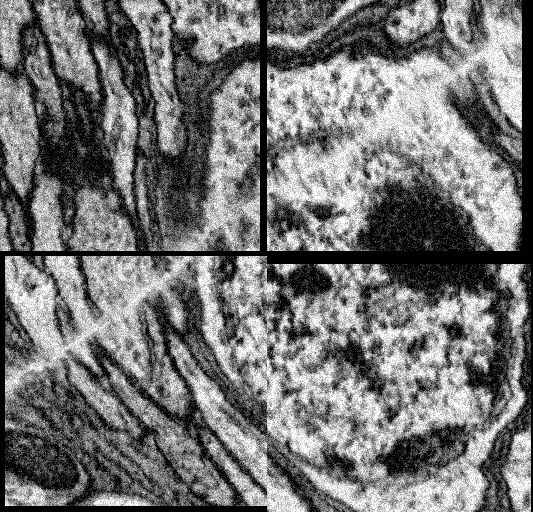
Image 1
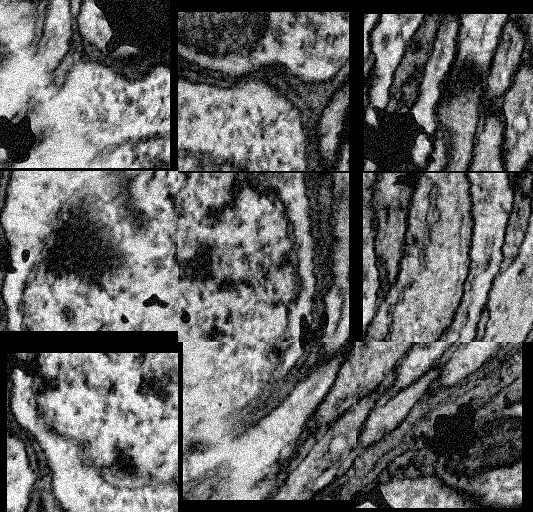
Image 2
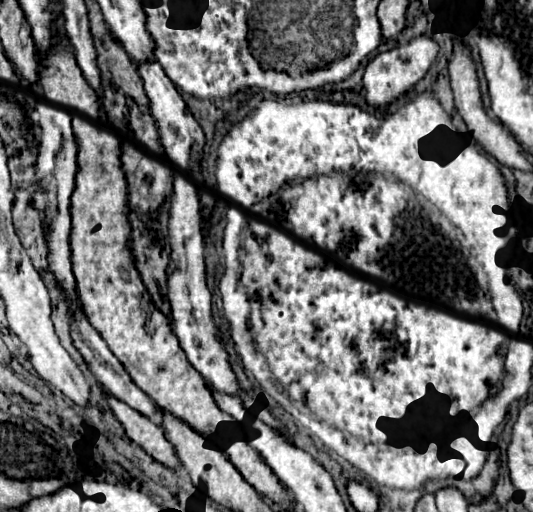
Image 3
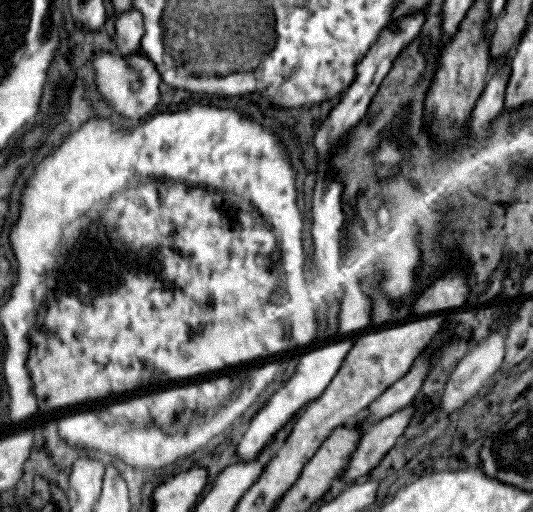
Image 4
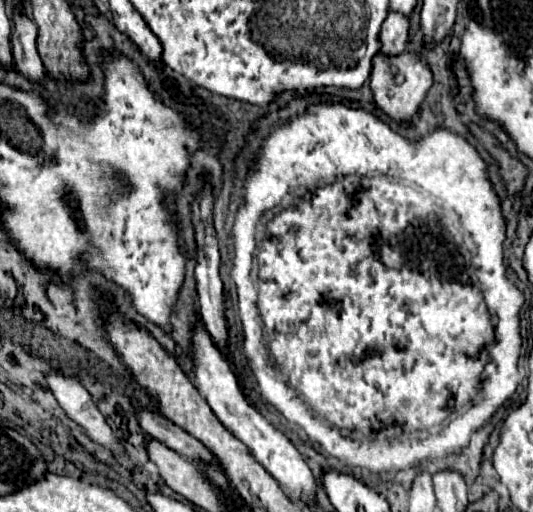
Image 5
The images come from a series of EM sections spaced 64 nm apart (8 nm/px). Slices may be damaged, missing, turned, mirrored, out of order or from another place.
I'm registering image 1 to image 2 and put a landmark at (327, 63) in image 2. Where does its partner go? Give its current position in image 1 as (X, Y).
(194, 49)

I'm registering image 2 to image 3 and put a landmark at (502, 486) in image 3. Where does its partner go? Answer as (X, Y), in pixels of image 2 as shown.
(42, 510)

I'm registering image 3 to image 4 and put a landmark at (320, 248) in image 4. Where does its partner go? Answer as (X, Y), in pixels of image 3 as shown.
(214, 215)

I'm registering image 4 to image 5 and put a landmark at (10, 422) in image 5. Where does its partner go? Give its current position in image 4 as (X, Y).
(528, 409)

